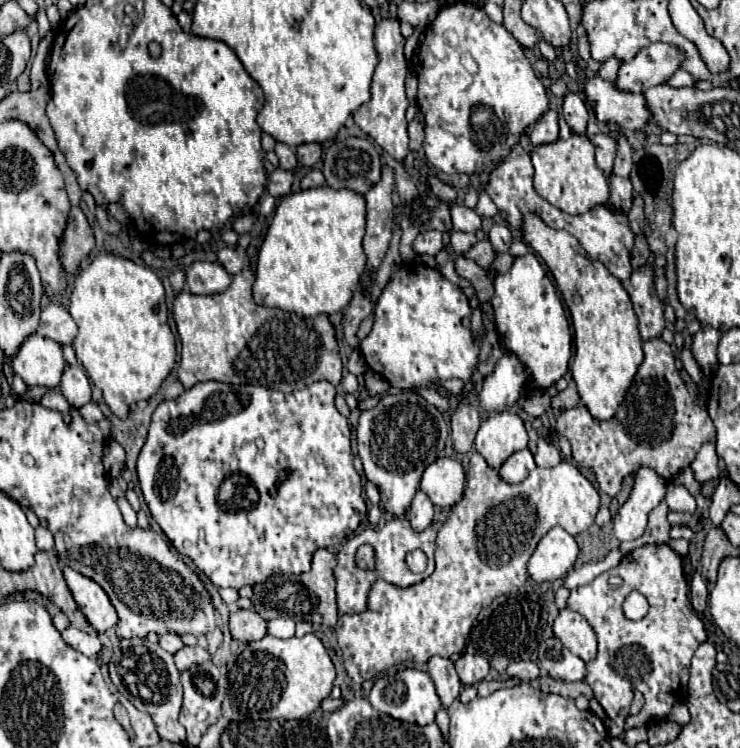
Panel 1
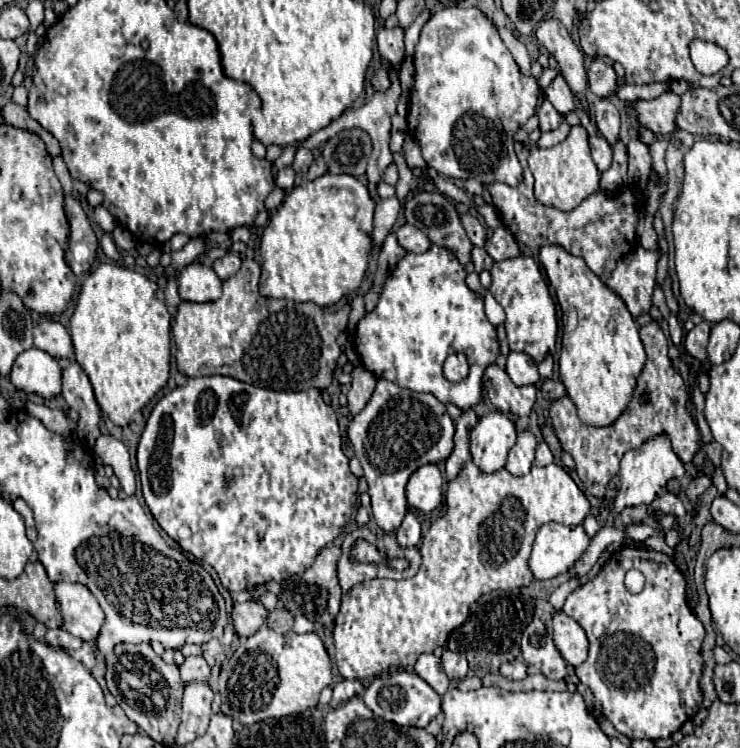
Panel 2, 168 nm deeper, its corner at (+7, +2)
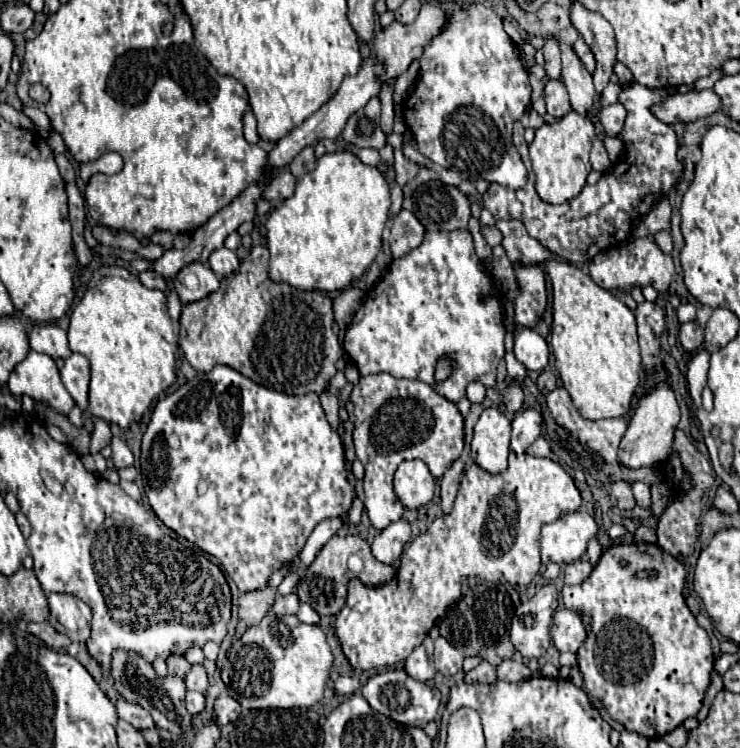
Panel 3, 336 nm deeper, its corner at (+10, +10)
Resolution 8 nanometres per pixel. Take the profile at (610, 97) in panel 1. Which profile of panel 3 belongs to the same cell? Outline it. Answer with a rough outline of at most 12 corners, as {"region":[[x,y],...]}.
{"region":[[713,89],[673,93],[659,107],[657,119],[691,123],[721,109]]}

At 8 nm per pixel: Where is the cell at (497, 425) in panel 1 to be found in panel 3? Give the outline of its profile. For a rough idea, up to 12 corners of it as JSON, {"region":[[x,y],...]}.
{"region":[[485,407],[471,443],[475,463],[505,471],[511,421]]}

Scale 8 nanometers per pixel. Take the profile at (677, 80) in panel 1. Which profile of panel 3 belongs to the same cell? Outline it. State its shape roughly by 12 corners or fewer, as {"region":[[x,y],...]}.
{"region":[[609,83],[601,93],[601,105],[617,103],[619,85]]}

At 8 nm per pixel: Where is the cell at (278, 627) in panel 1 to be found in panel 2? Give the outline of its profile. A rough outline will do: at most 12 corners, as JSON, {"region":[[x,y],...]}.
{"region":[[282,607],[270,611],[266,625],[288,633],[294,617]]}

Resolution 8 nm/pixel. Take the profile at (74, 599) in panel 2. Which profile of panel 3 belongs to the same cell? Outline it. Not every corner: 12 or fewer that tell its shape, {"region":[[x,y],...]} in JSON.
{"region":[[51,593],[49,621],[79,643],[89,639],[91,609],[67,593]]}

